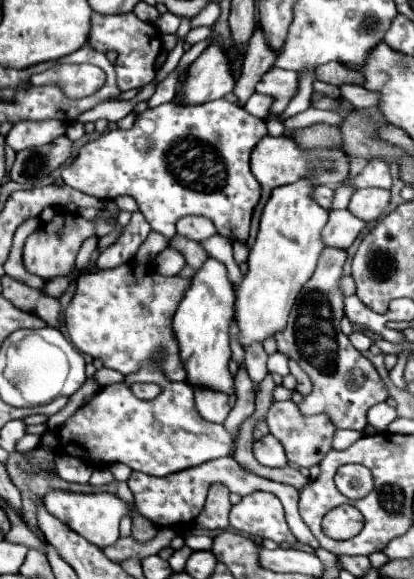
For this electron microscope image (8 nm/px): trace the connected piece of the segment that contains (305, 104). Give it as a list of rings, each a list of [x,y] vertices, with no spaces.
[[[306,73],[301,76],[299,81],[299,90],[297,95],[291,99],[291,103],[287,105],[287,109],[283,111],[283,115],[281,115],[281,121],[283,119],[287,119],[287,117],[291,117],[291,115],[295,115],[295,113],[301,113],[301,111],[305,111],[310,106],[310,98],[313,93],[313,85],[312,83],[317,79],[315,73]]]

